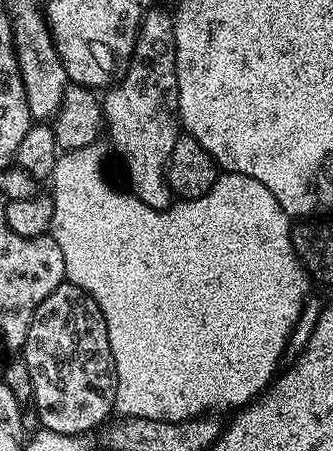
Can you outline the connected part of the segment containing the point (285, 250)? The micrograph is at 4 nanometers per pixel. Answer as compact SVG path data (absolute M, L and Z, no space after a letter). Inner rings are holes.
M95 143L85 148L73 148L65 151L63 154L57 155L56 165L50 177L50 185L52 184L50 195L52 197L52 205L54 206L54 218L52 219L50 235L55 240L58 250L62 250L62 262L64 263L64 274L67 283L77 284L79 288L89 292L94 298L94 302L98 302L98 306L106 318L108 337L110 338L110 350L114 354L114 366L116 367L115 411L117 413L120 412L119 415L124 418L133 416L134 418L150 418L151 420L193 420L195 416L215 413L217 411L215 408L239 410L251 404L257 396L261 395L267 389L268 385L272 383L274 377L277 375L278 369L281 367L281 365L279 366L280 359L285 359L286 356L288 339L292 333L292 328L298 322L298 318L302 314L304 302L310 295L310 289L308 289L310 277L305 272L304 265L296 257L296 251L292 245L293 225L290 223L290 217L282 210L282 206L278 206L274 194L270 194L270 190L266 190L266 186L262 182L258 182L253 176L238 174L237 172L224 172L217 175L214 186L210 186L210 190L206 194L202 194L202 198L198 198L197 200L180 200L169 207L161 209L151 208L150 206L146 206L146 202L142 202L138 197L133 196L131 191L123 190L124 192L119 192L118 189L112 188L111 182L104 177L104 152L100 147L99 143Z

